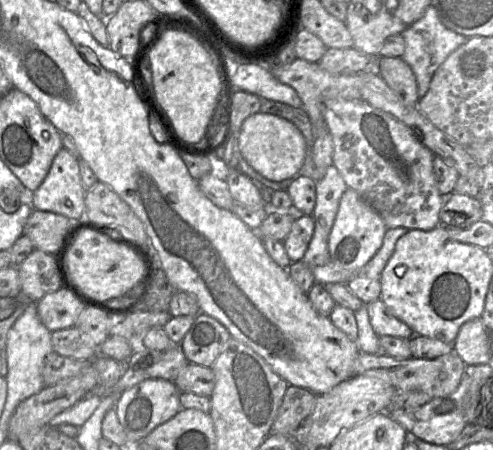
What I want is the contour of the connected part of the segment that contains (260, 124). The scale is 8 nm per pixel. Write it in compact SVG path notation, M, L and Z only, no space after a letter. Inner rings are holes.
M256 113L243 122L238 147L247 164L273 182L284 181L296 174L306 157L306 143L300 131L291 122L270 114Z

